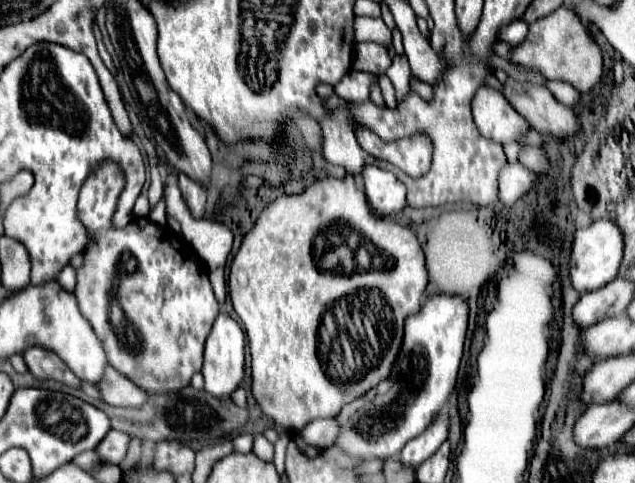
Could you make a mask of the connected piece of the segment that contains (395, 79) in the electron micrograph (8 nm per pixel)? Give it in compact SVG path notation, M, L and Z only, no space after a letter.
M397 54L393 58L393 64L389 66L389 70L385 74L391 78L391 82L393 82L395 90L397 90L397 102L399 102L407 94L405 90L409 90L411 68L409 68L409 62L407 62L407 54Z

